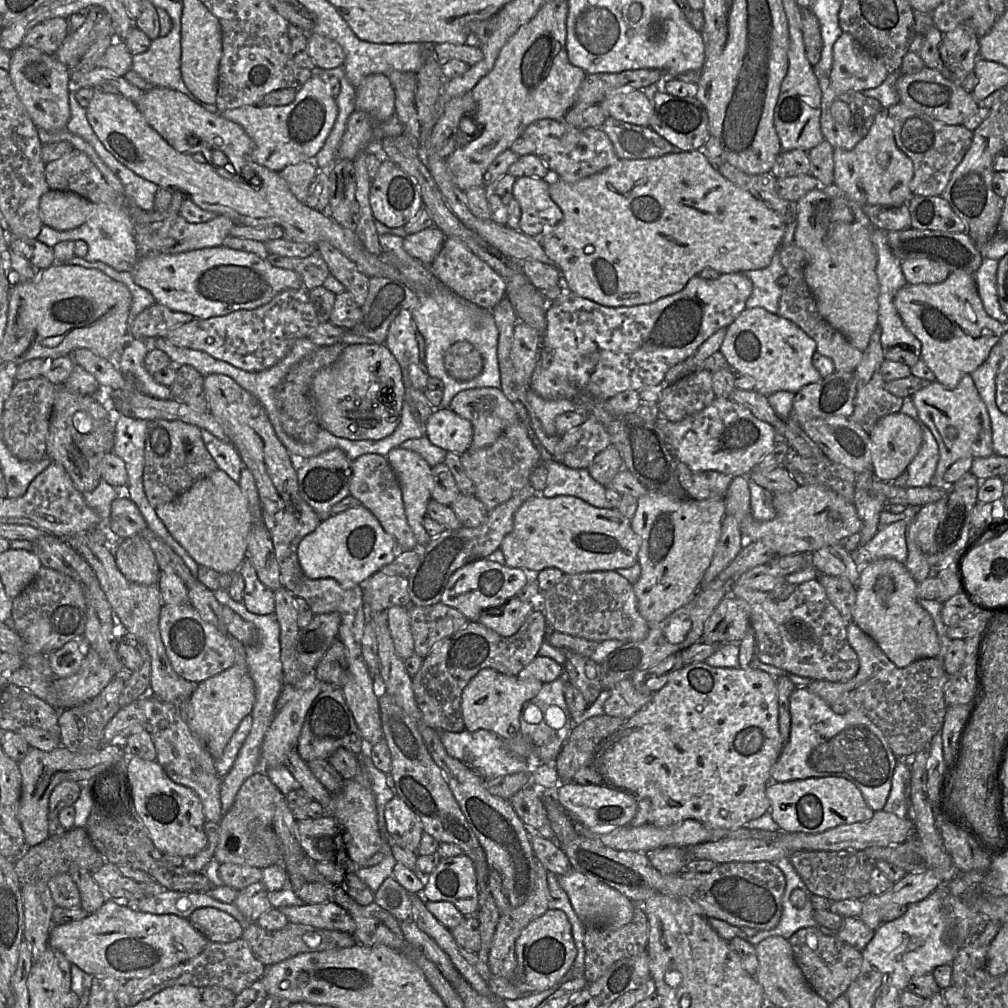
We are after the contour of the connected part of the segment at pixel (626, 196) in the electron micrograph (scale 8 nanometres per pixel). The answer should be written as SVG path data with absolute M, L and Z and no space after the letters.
M703 150L676 151L650 159L619 159L604 170L574 183L555 177L550 178L549 194L554 203L561 209L563 219L555 227L546 230L539 237L543 250L559 269L562 283L567 291L602 306L612 308L650 304L661 298L676 294L684 289L692 277L699 275L705 268L712 268L720 274L743 273L764 269L770 265L774 253L780 247L786 228L786 222L778 213L756 199L748 191L743 190L725 178L709 162Z

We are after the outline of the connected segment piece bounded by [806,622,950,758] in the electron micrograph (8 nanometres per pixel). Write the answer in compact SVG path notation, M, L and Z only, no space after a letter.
M847 623L846 630L848 642L859 659L857 674L845 682L813 680L806 685L807 689L822 698L837 714L863 713L880 728L898 758L911 758L927 747L942 729L948 707L945 686L950 677L944 660L924 658L899 668L855 623Z

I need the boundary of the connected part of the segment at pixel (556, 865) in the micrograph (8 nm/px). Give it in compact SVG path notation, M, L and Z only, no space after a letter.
M530 830L530 843L536 859L547 871L560 876L572 870L566 853L555 841L543 838Z

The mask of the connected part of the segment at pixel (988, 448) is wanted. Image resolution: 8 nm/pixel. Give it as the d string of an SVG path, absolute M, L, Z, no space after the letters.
M965 375L955 388L948 388L938 381L912 396L919 417L932 432L939 448L939 461L931 486L945 486L944 474L963 457L988 457L994 454L992 428L985 403L981 399L971 375Z

